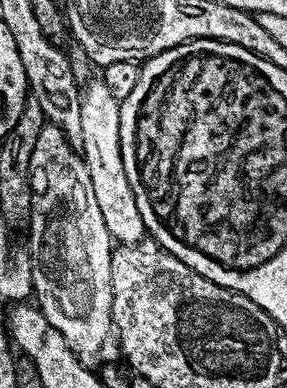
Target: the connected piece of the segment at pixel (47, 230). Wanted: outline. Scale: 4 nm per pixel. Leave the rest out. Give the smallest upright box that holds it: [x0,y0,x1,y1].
[27,123,121,370]

